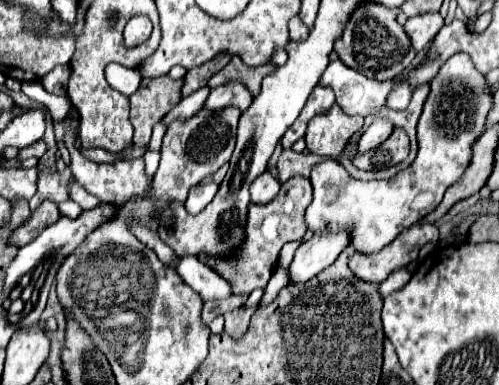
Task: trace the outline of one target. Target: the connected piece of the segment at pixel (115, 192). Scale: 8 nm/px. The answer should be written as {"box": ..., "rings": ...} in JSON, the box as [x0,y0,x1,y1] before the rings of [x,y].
{"box":[68,145,148,205],"rings":[[[68,145],[70,157],[72,157],[72,173],[76,177],[76,181],[92,195],[96,195],[102,201],[108,203],[118,203],[118,205],[125,205],[132,197],[146,194],[148,189],[148,175],[144,173],[144,163],[142,159],[124,159],[124,161],[116,161],[116,163],[96,163],[90,161],[86,157],[82,157],[78,153],[78,149],[74,149],[74,145]]]}

